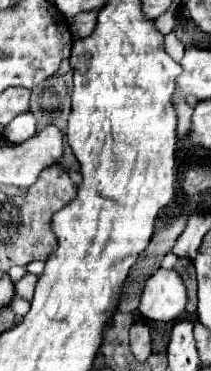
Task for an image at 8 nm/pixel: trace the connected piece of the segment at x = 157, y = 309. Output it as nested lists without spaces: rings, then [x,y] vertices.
[[[159,268],[147,282],[137,312],[155,322],[171,322],[185,312],[187,292],[175,270]]]

